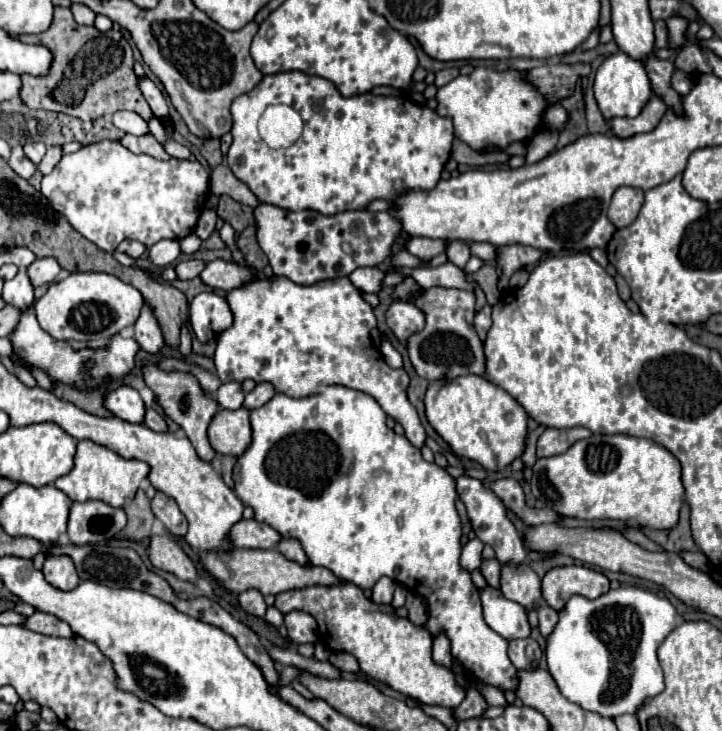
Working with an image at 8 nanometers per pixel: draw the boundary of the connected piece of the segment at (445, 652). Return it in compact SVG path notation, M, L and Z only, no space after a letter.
M444 634L434 638L434 654L432 654L434 662L444 666L444 668L452 668L452 654L450 654L450 642Z

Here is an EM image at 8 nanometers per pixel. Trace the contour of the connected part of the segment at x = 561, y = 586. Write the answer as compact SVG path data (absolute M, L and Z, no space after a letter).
M566 566L550 570L542 580L542 596L554 610L562 610L566 600L574 594L584 598L598 598L608 592L608 578L586 566Z

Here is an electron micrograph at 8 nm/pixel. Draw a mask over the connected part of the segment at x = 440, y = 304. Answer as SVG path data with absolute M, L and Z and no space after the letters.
M430 288L422 296L416 296L414 304L424 310L426 326L422 332L416 332L408 342L410 360L420 378L426 380L444 380L458 378L466 374L484 376L486 356L484 344L478 338L472 318L474 318L474 290L454 290L454 288Z

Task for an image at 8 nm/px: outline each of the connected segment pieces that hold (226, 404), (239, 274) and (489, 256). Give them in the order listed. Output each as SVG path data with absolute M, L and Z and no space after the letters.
M228 382L228 384L222 384L214 398L216 402L220 404L220 408L226 408L226 410L238 410L242 408L242 402L244 402L244 390L242 390L242 384L238 382Z
M212 260L206 264L200 278L204 284L208 284L216 290L230 292L234 288L242 288L242 284L252 282L256 278L256 272L254 272L254 268L246 268L246 266L240 266L234 262Z
M470 242L470 250L472 250L472 254L480 256L484 262L486 260L498 260L498 248L494 244L474 244L474 242Z

